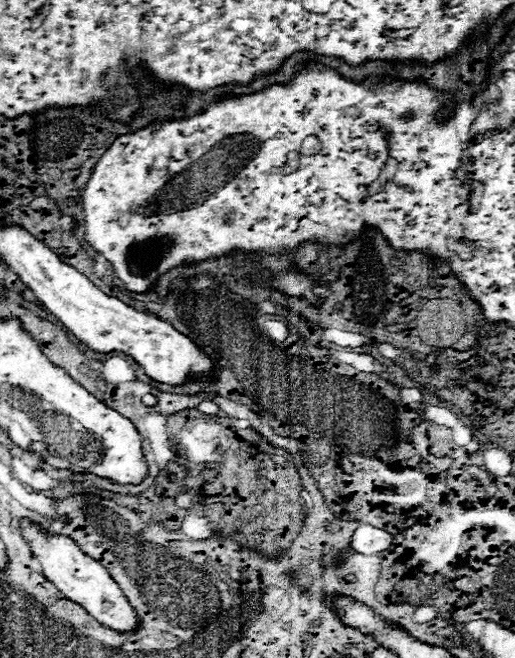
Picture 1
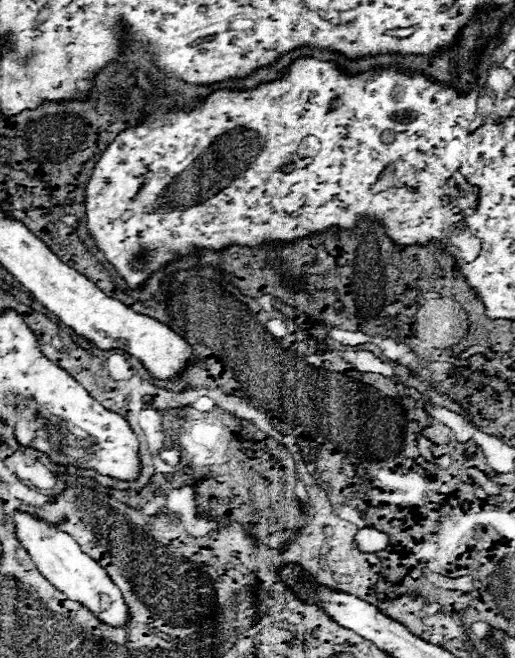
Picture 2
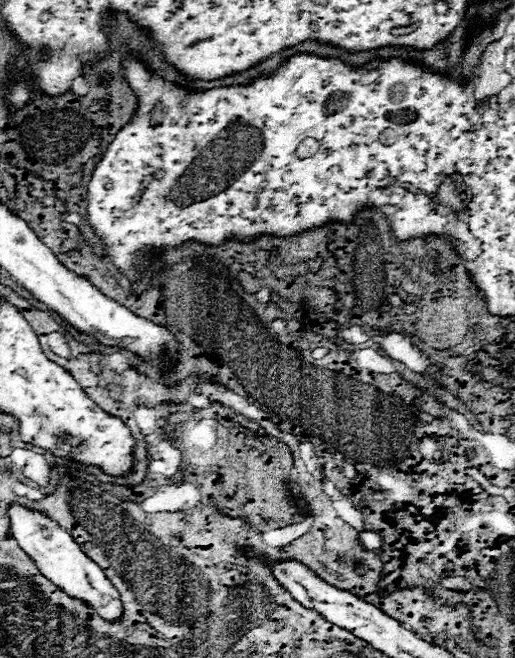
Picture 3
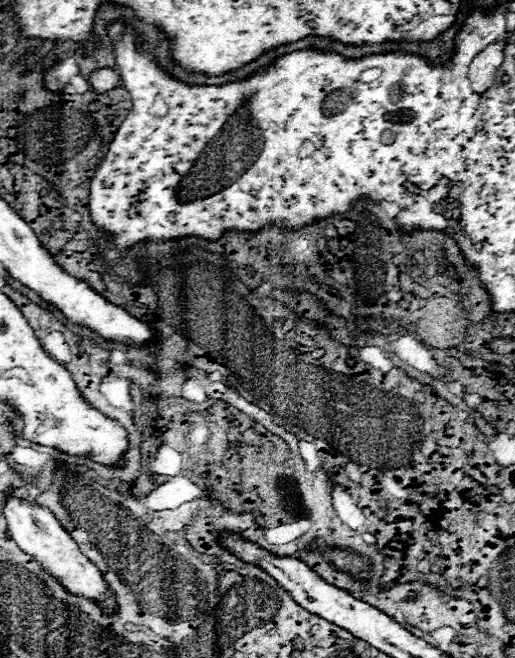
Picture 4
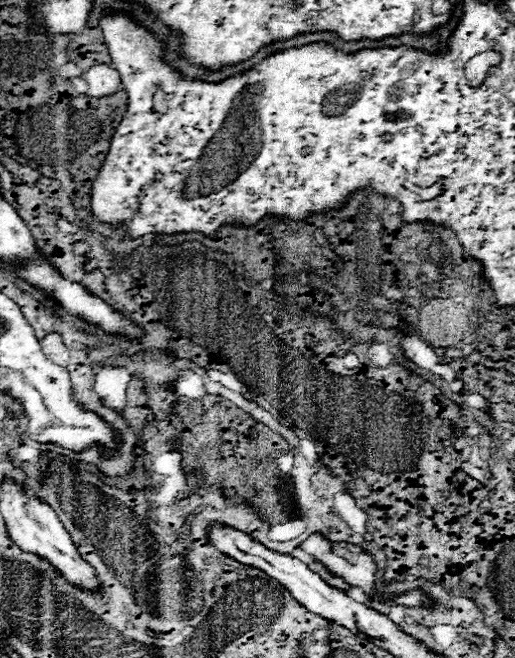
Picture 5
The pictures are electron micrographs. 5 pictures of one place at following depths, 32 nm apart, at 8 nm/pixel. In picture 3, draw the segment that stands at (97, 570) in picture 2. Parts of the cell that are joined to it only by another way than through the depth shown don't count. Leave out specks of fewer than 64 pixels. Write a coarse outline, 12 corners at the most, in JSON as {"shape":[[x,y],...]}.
{"shape":[[16,502],[12,538],[68,596],[106,620],[120,594],[74,538]]}

